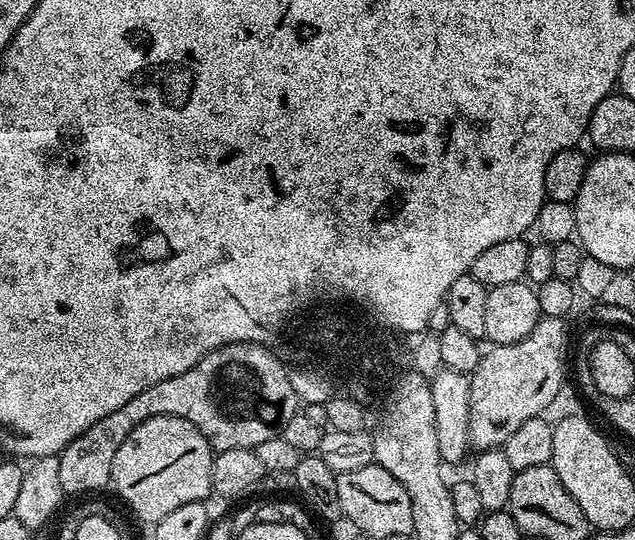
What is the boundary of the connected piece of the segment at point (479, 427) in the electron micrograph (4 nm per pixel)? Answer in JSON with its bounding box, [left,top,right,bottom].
[468,316,570,451]

